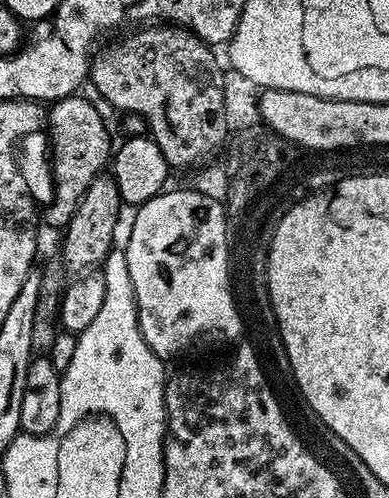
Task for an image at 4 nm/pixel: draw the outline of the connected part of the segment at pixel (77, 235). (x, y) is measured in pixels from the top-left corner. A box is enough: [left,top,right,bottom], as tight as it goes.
[61,174,121,274]

